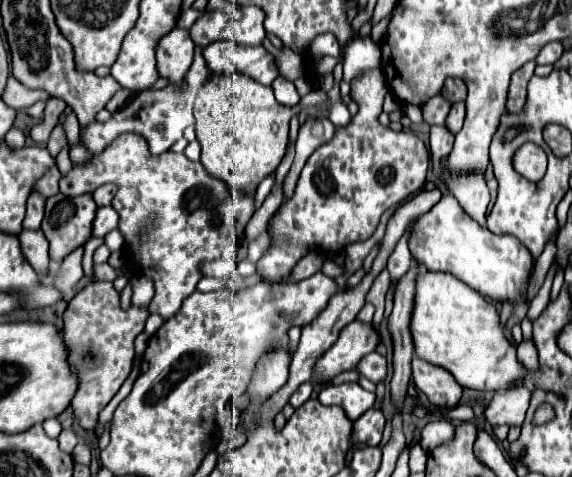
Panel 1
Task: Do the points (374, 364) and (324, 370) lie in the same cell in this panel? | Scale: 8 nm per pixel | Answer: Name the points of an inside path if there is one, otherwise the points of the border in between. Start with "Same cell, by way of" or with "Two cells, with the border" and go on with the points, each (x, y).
Two cells, with the border (356, 370), (359, 361), (361, 361), (363, 357), (369, 356), (369, 353), (374, 353), (376, 351)

